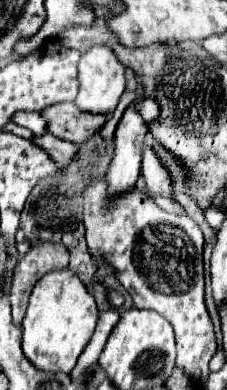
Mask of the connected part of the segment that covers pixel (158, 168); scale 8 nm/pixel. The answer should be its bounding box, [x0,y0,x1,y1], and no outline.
[142,148,174,198]

